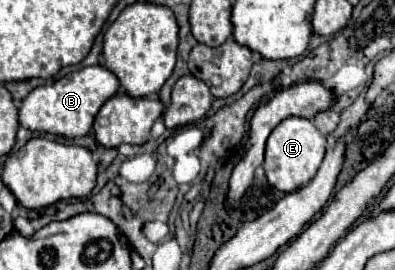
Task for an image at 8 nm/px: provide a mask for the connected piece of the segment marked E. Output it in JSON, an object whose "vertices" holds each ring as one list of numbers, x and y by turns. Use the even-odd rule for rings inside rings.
{"vertices":[[288,117,270,133,266,143,264,169,268,183,284,193,296,191,312,181,312,177,318,173,324,161,324,155,326,155,326,137,312,125,312,121,304,117]]}

